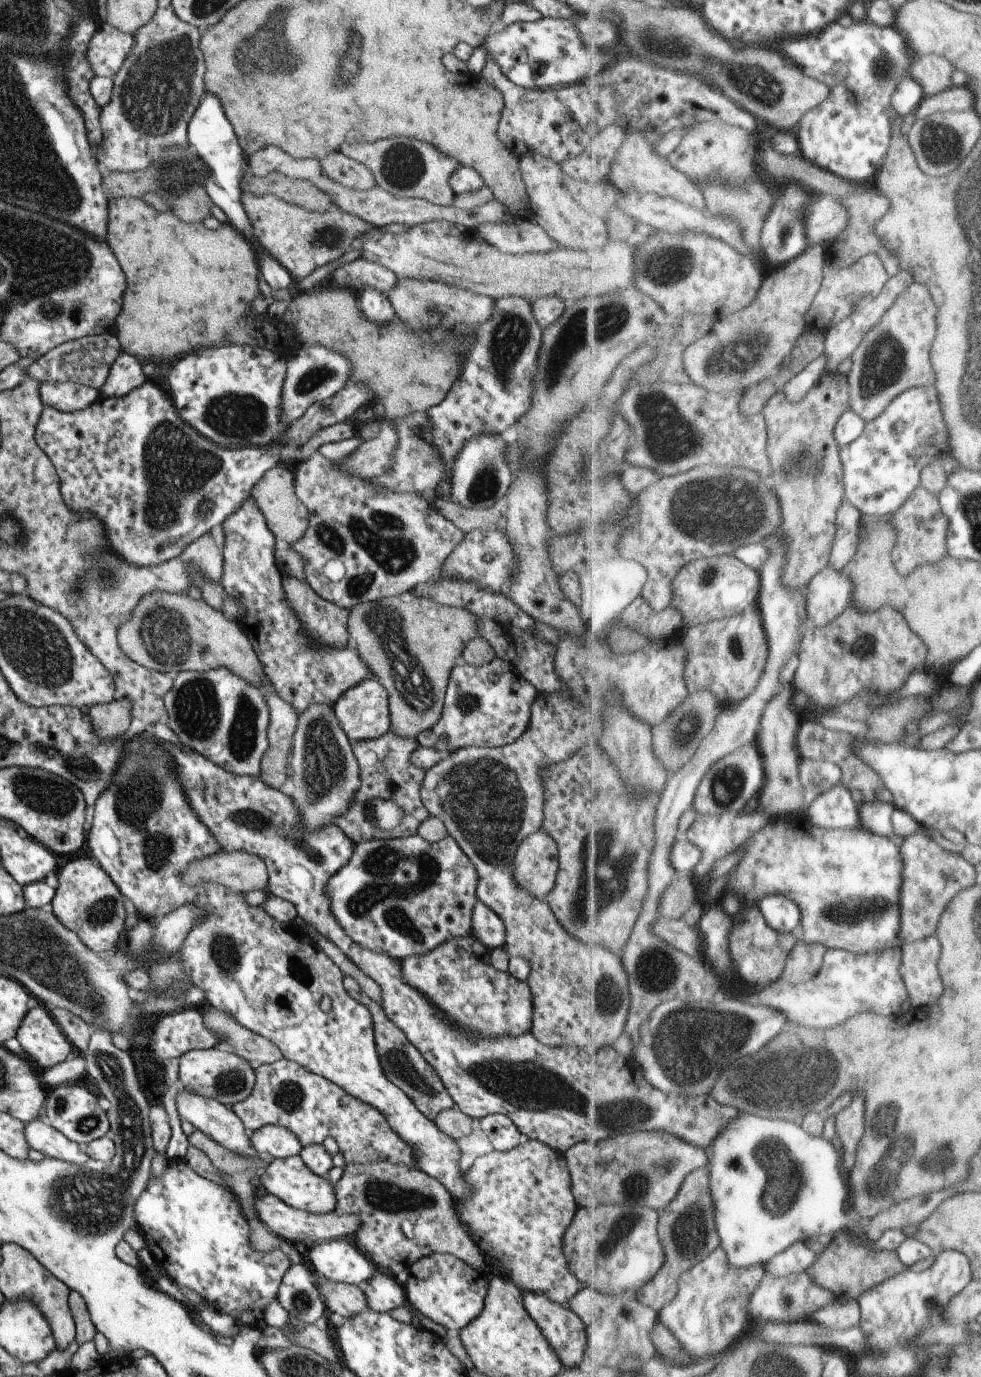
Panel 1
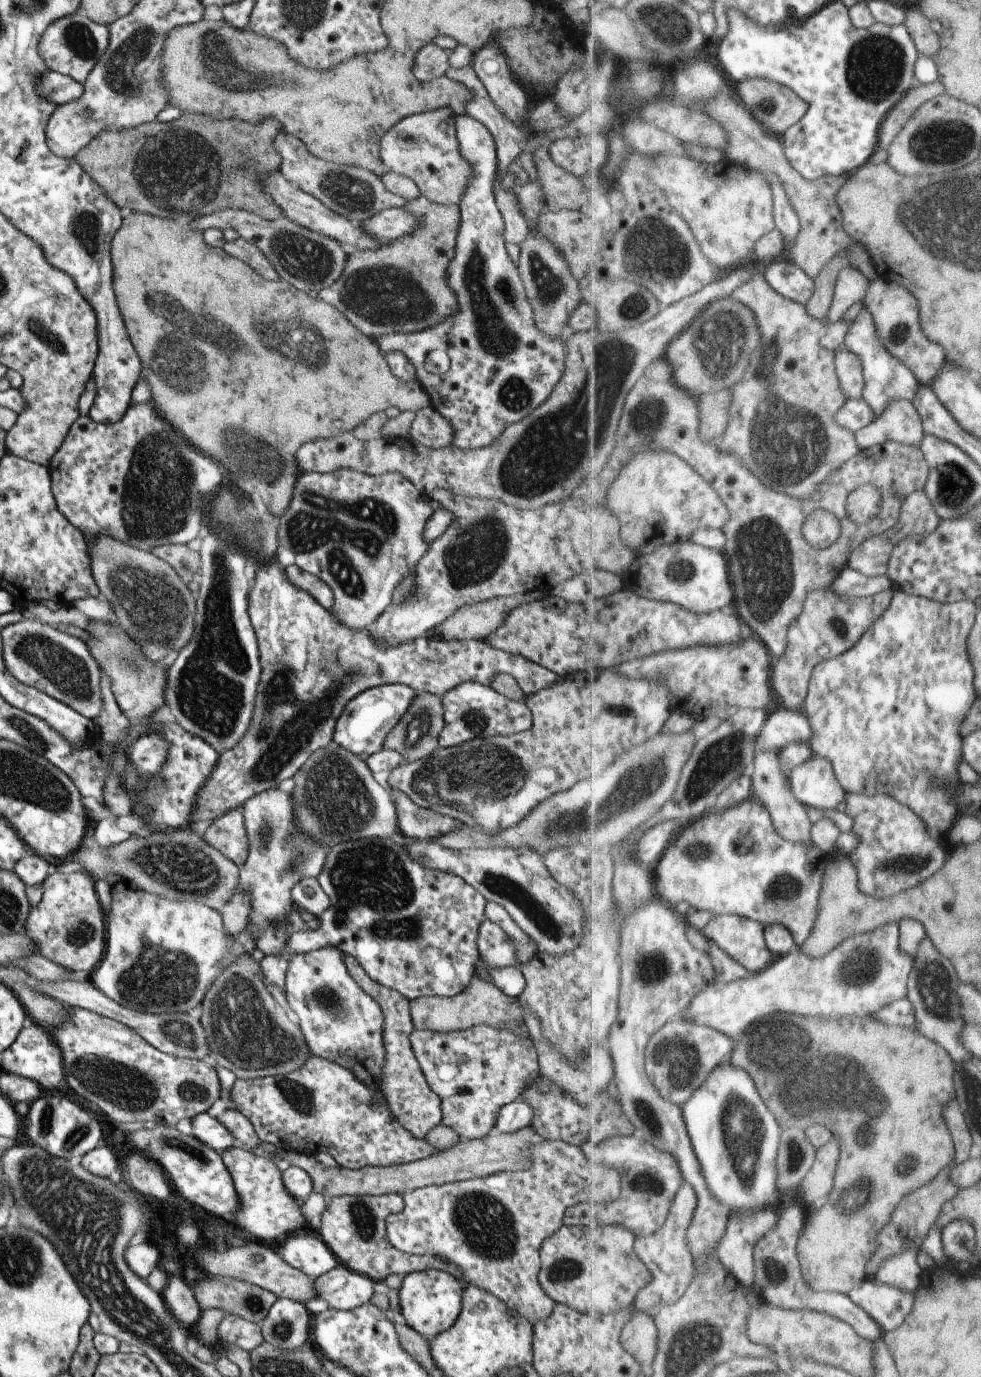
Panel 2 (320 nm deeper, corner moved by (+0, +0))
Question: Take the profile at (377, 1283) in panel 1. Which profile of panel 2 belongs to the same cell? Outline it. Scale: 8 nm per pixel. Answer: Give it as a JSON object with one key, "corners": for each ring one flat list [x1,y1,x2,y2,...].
{"corners":[[339,1262,311,1280,314,1296,323,1300,329,1309,342,1311,369,1303,375,1283,368,1276,349,1270]]}

